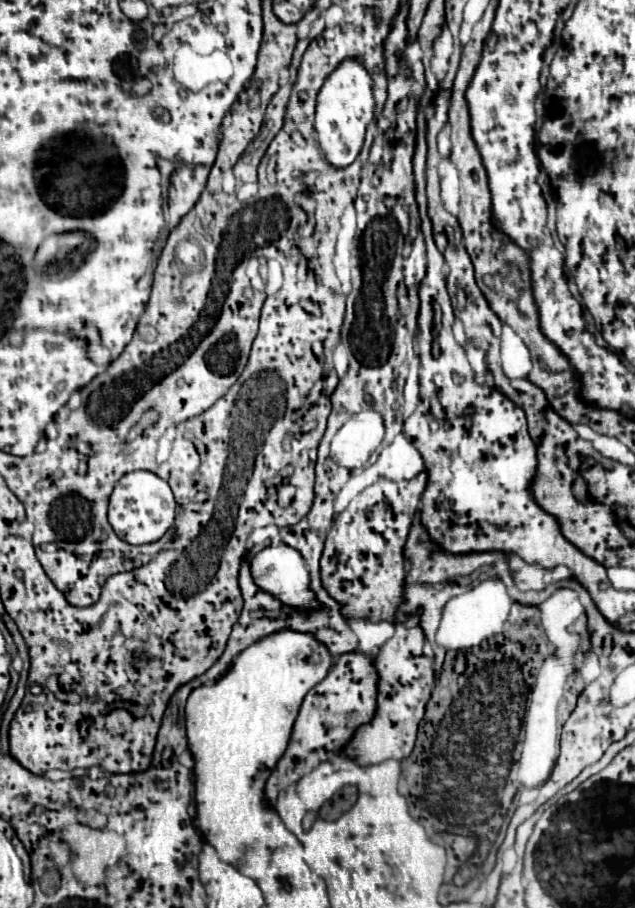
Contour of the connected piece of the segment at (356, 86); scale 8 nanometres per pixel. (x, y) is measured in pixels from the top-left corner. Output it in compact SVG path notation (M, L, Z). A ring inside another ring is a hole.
M345 60L337 66L337 70L327 78L323 84L319 98L317 98L317 112L315 112L315 130L319 138L319 146L325 154L325 158L333 166L349 166L365 138L365 126L373 118L373 80L367 74L367 70L355 62L355 60Z

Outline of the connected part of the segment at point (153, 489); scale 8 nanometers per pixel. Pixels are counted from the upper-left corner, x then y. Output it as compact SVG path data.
M135 470L125 474L109 500L109 522L115 534L129 544L157 542L175 521L175 498L171 486L153 472Z

